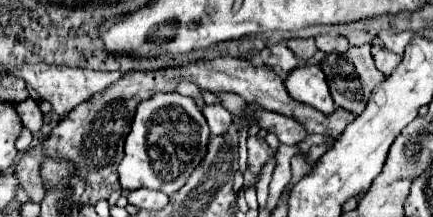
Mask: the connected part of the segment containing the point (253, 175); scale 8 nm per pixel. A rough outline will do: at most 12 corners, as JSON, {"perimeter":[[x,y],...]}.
{"perimeter":[[249,137],[245,183],[255,185],[261,167],[273,157],[265,141]]}

